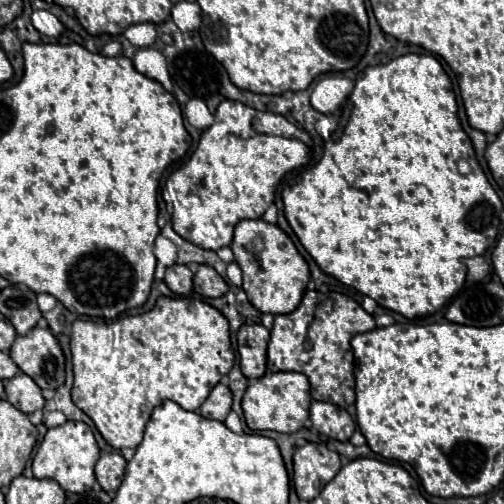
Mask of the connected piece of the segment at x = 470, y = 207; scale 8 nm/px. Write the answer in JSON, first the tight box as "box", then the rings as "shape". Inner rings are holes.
{"box":[283,54,503,320],"shape":[[[405,54],[405,56],[391,60],[389,64],[377,64],[377,66],[365,68],[355,80],[355,88],[349,96],[349,104],[351,104],[349,120],[343,128],[337,128],[333,132],[333,136],[325,142],[325,152],[323,152],[323,158],[319,160],[319,164],[303,170],[283,190],[285,218],[289,220],[293,232],[297,234],[303,248],[311,254],[311,258],[317,262],[317,266],[325,274],[335,276],[339,282],[353,286],[355,290],[363,292],[365,296],[371,296],[379,306],[393,310],[409,320],[429,316],[429,314],[437,312],[449,298],[453,298],[459,292],[459,288],[463,286],[465,274],[467,274],[465,260],[473,258],[473,256],[481,256],[495,242],[497,232],[499,232],[499,214],[503,210],[501,198],[489,184],[483,168],[479,166],[479,162],[475,158],[473,144],[471,144],[469,136],[465,134],[465,130],[461,128],[461,122],[457,118],[457,100],[455,100],[455,92],[451,86],[451,78],[447,76],[447,72],[443,70],[441,62],[435,56]],[[459,160],[467,160],[467,164],[471,166],[469,174],[461,174],[457,170]]]}

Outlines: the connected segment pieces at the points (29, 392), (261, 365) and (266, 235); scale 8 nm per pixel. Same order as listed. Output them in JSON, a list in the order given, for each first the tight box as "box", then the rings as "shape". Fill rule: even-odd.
[{"box":[5,372,45,414],"shape":[[[23,372],[5,380],[5,394],[7,394],[7,400],[25,414],[33,414],[35,410],[45,406],[41,388]]]},{"box":[237,324,269,378],"shape":[[[243,324],[237,334],[241,372],[247,378],[261,378],[267,368],[269,330],[261,324]]]},{"box":[231,218,311,314],"shape":[[[261,218],[241,220],[235,228],[231,250],[235,254],[235,262],[243,270],[243,290],[257,310],[269,314],[289,314],[299,306],[311,274],[305,258],[279,226]]]}]

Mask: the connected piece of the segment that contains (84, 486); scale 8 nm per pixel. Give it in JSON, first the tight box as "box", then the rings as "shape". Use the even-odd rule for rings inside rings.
{"box":[33,420,101,492],"shape":[[[67,420],[63,426],[49,428],[37,454],[33,458],[35,478],[53,478],[67,492],[89,492],[95,484],[95,464],[101,456],[101,450],[95,442],[93,430],[85,422]]]}

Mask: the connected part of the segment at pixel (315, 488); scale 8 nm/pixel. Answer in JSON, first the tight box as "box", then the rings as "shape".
{"box":[293,442,341,500],"shape":[[[307,442],[293,454],[293,484],[301,500],[313,500],[321,494],[321,488],[341,470],[341,458],[337,452],[323,444]]]}

